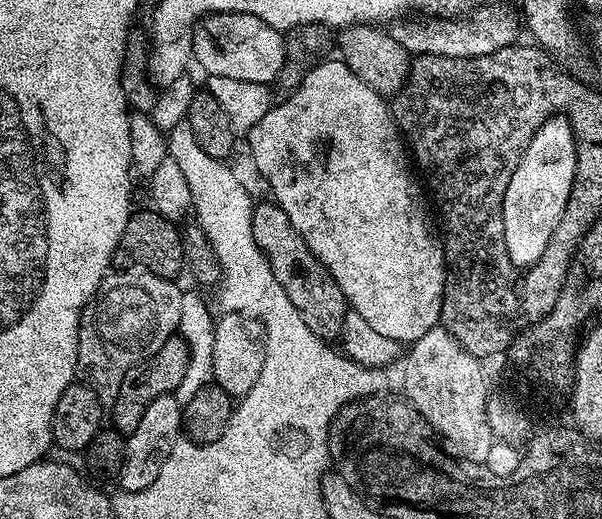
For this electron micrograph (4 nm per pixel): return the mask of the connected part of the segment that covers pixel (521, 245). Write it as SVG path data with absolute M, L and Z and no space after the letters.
M562 115L548 117L525 147L525 151L517 163L517 171L513 171L513 179L509 179L509 187L505 187L505 199L503 200L505 249L509 259L520 270L530 269L541 259L541 255L545 255L545 247L549 247L549 239L553 235L557 223L561 223L561 215L571 198L571 188L574 182L575 136L571 130L571 124Z

